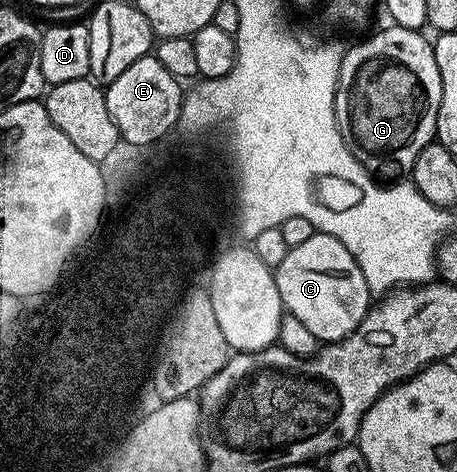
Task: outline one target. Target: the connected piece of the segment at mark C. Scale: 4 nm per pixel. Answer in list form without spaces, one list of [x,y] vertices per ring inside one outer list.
[[[316,233],[302,245],[289,247],[285,261],[274,268],[273,274],[284,312],[297,317],[297,321],[301,321],[301,325],[323,345],[339,343],[349,337],[373,306],[365,273],[361,273],[357,261],[353,261],[353,253],[332,235]]]

